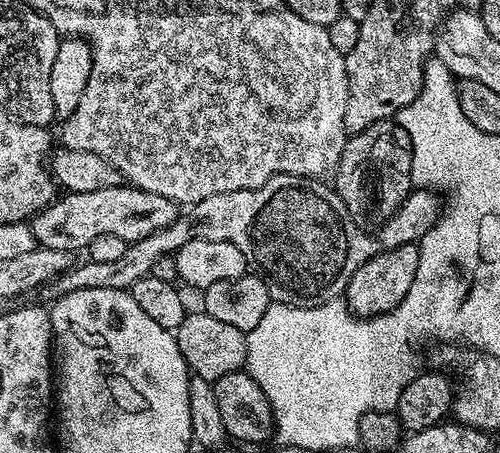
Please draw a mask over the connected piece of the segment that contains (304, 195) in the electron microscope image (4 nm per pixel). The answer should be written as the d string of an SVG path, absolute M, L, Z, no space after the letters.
M277 174L259 188L207 196L207 200L192 203L186 209L189 210L186 214L185 211L178 213L177 219L167 224L167 228L159 228L151 232L151 236L143 236L143 240L128 243L123 256L118 256L113 262L95 264L85 260L82 261L82 266L81 263L75 264L54 281L42 286L39 291L40 297L56 300L71 292L79 292L79 288L115 288L129 291L135 284L135 280L146 278L151 274L151 266L159 256L176 255L177 250L183 248L183 244L187 244L187 240L198 238L199 240L227 240L235 244L235 248L243 252L246 263L264 278L272 301L291 304L295 308L315 308L319 304L340 299L351 276L355 276L360 266L367 264L367 260L371 260L371 256L378 254L381 249L390 250L399 248L403 244L420 243L421 237L433 227L439 217L438 195L429 188L414 188L410 190L399 209L379 227L376 233L373 233L358 226L336 189L332 185L324 186L323 183L324 181L315 178Z

